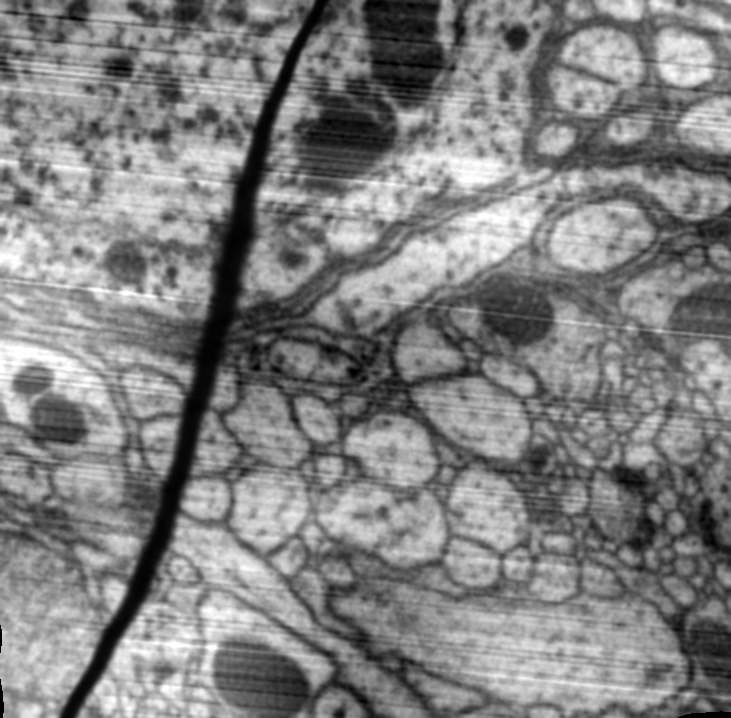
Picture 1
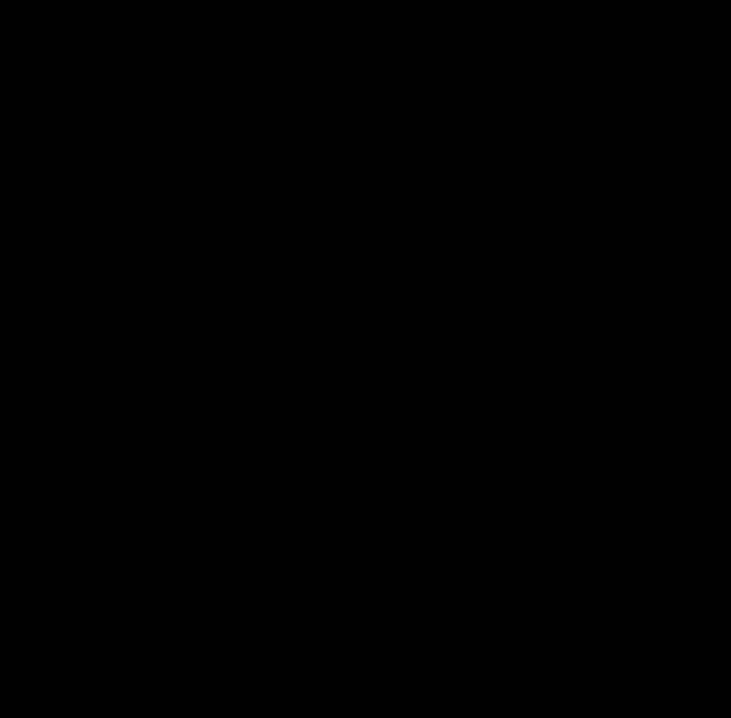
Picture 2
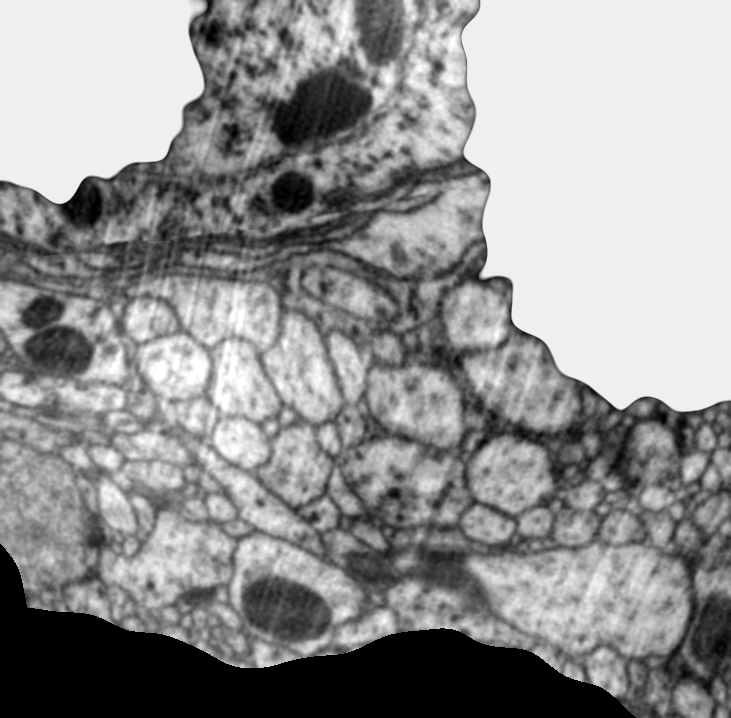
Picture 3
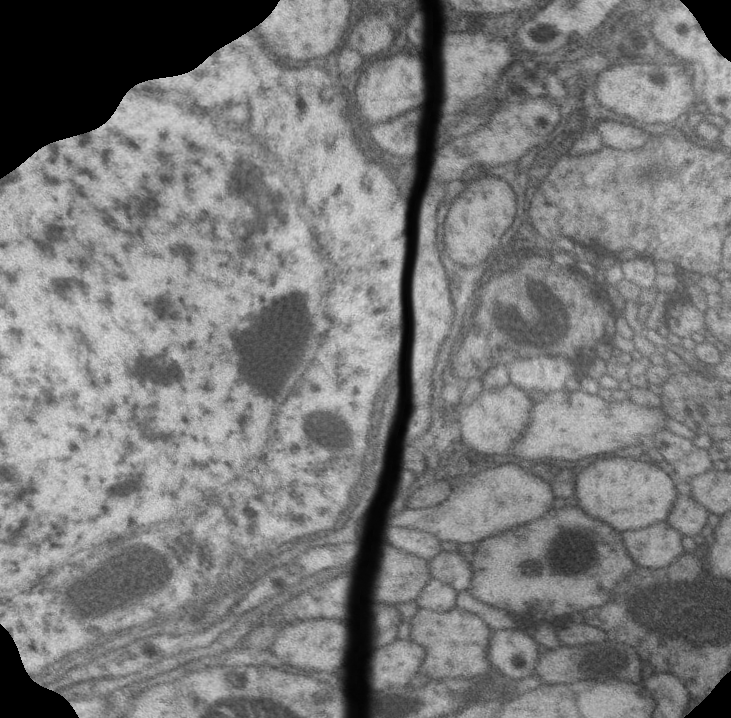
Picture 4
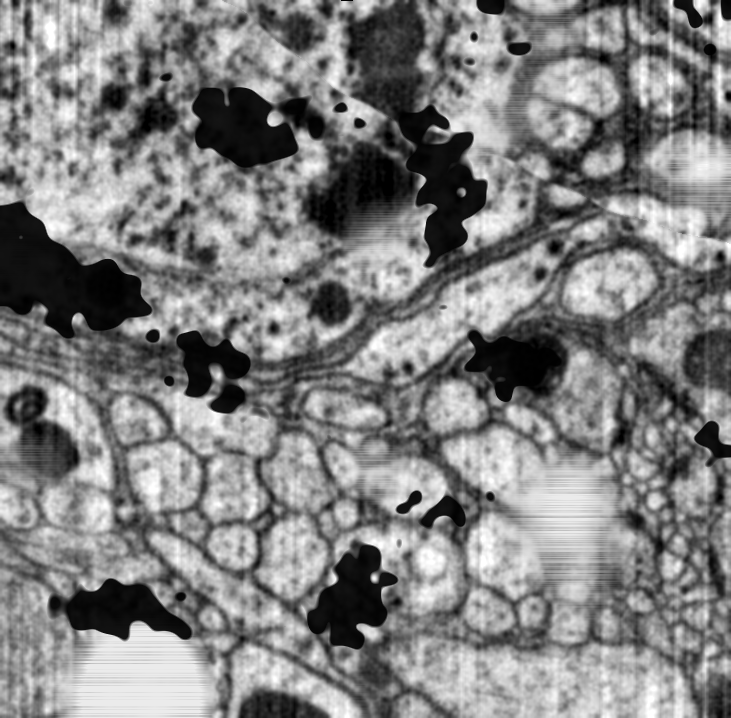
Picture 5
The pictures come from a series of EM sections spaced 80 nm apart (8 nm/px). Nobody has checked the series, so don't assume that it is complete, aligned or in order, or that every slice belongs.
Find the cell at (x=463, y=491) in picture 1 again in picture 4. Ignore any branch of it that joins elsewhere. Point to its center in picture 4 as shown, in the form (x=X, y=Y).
(x=628, y=494)

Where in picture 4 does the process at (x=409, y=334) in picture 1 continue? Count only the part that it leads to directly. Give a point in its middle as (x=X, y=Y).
(x=493, y=424)

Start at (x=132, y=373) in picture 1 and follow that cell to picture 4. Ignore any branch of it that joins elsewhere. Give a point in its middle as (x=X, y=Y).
(x=317, y=644)

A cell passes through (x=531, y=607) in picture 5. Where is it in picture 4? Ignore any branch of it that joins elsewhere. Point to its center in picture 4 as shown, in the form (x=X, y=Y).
(x=688, y=518)

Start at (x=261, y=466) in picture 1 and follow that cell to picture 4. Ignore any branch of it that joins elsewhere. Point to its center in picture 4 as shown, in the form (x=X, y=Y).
(x=454, y=639)

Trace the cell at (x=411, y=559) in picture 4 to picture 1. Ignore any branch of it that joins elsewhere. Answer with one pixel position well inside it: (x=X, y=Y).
(x=263, y=426)

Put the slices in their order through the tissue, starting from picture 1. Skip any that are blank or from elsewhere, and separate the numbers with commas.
1, 5, 3, 4

